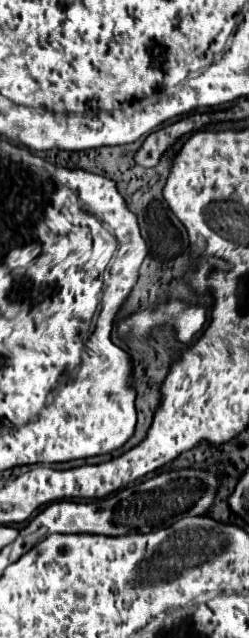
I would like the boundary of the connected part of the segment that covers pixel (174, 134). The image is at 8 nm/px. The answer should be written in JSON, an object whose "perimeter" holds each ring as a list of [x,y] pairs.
{"perimeter":[[[184,117],[172,125],[166,125],[154,133],[150,133],[136,155],[136,163],[142,167],[156,167],[160,157],[186,133],[192,133],[196,127],[196,117]]]}

